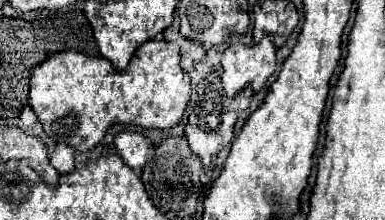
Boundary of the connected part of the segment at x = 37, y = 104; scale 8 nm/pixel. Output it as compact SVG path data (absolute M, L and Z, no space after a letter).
M147 41L139 47L125 71L115 71L113 65L103 57L87 57L79 51L63 51L31 71L31 85L29 85L29 105L39 117L45 133L53 137L57 143L67 143L75 151L89 151L101 143L105 131L115 125L137 125L137 127L157 127L169 129L175 127L189 103L191 85L189 77L179 67L179 47L177 43L169 41Z

